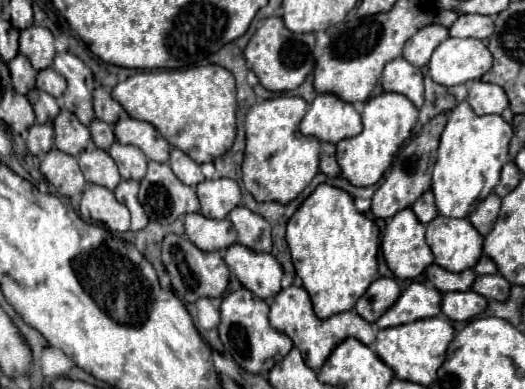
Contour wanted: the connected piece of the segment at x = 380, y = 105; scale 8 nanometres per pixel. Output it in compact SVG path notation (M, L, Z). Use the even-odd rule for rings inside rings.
M382 92L380 96L366 100L364 112L362 112L364 130L354 138L344 138L336 144L336 158L344 178L350 180L354 186L376 184L390 168L396 150L410 136L416 122L418 122L418 108L402 94Z

